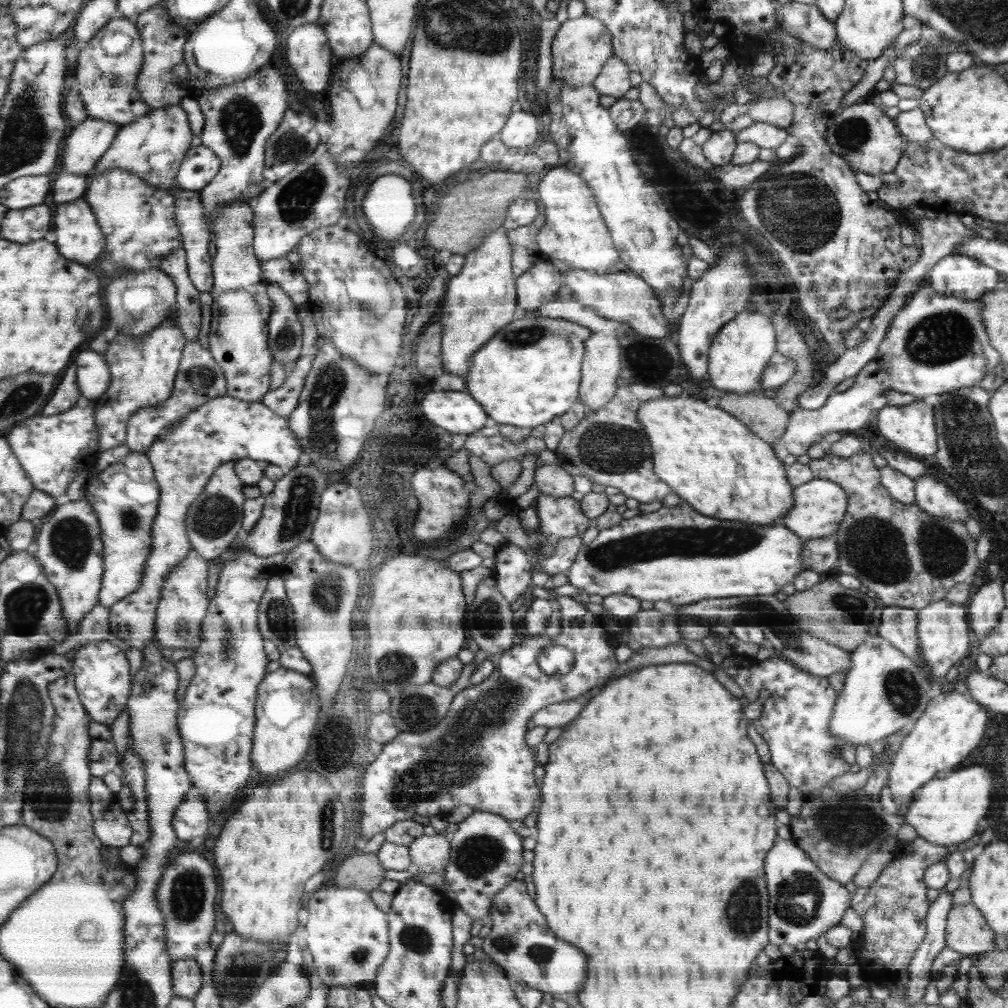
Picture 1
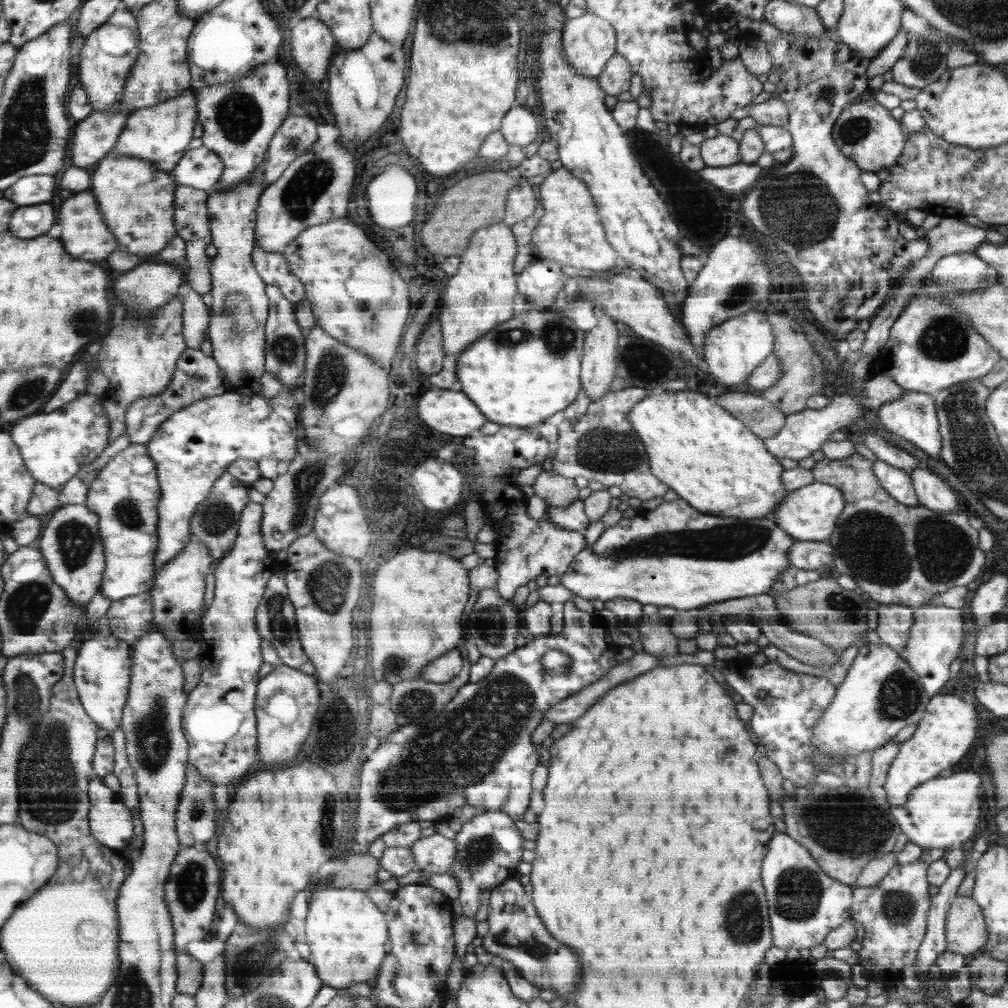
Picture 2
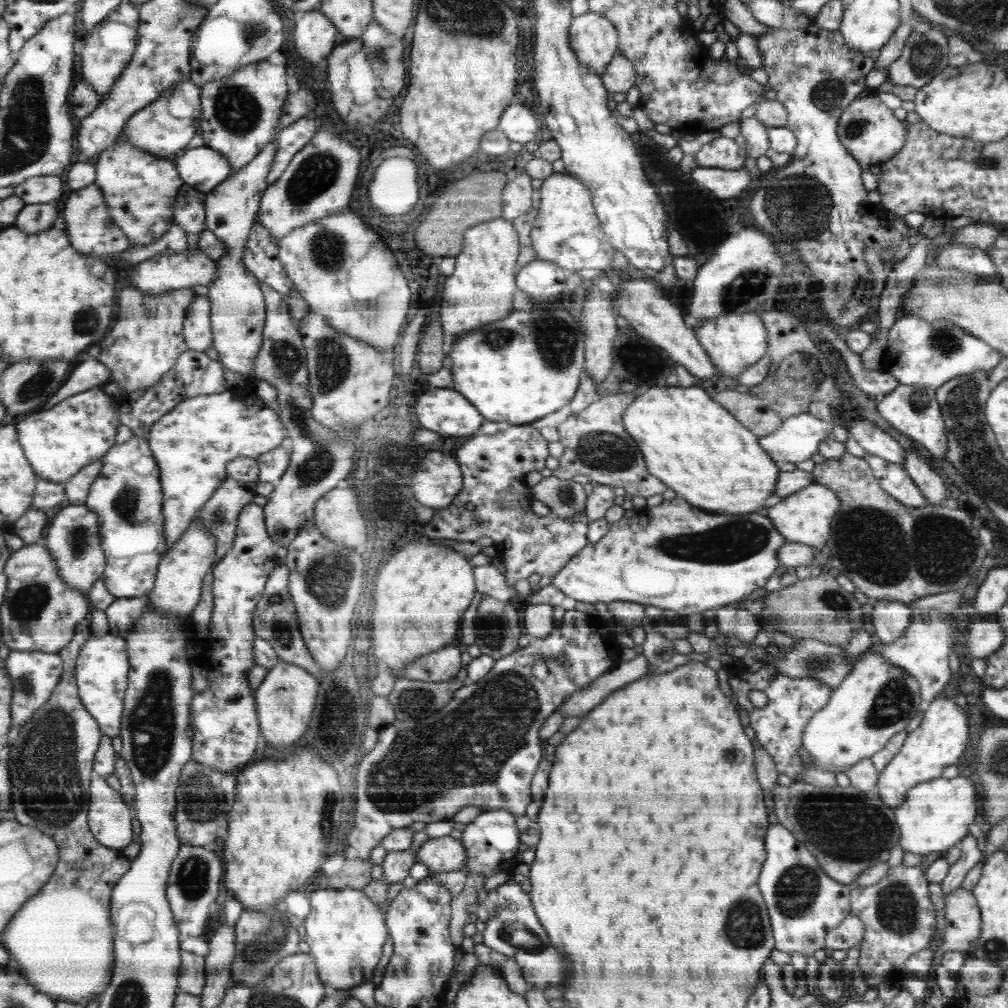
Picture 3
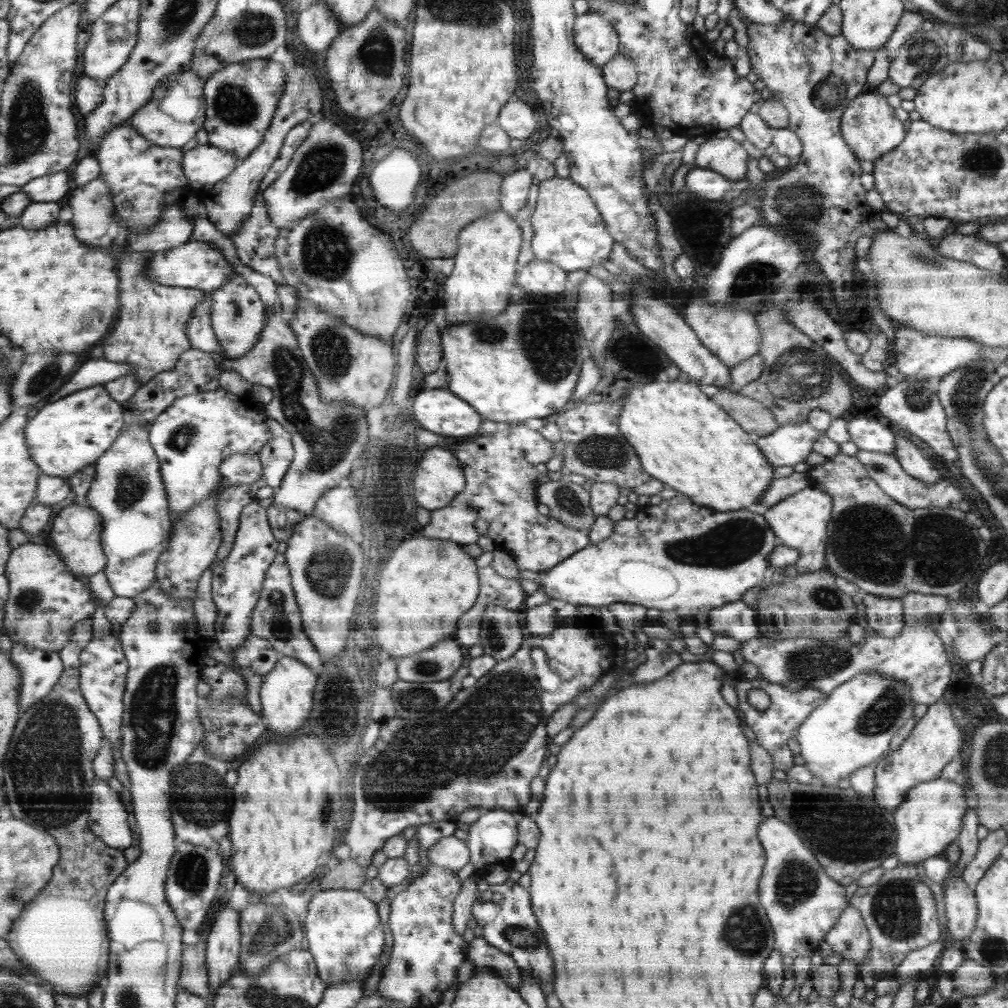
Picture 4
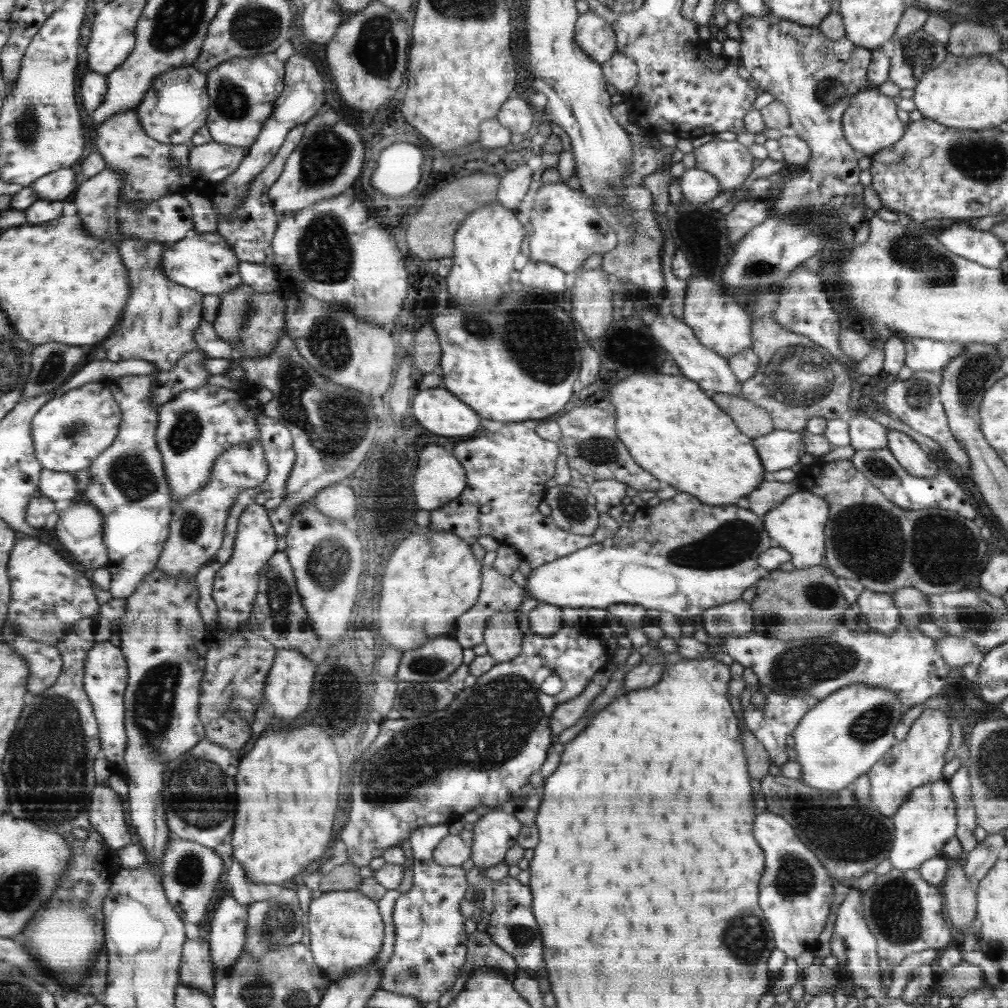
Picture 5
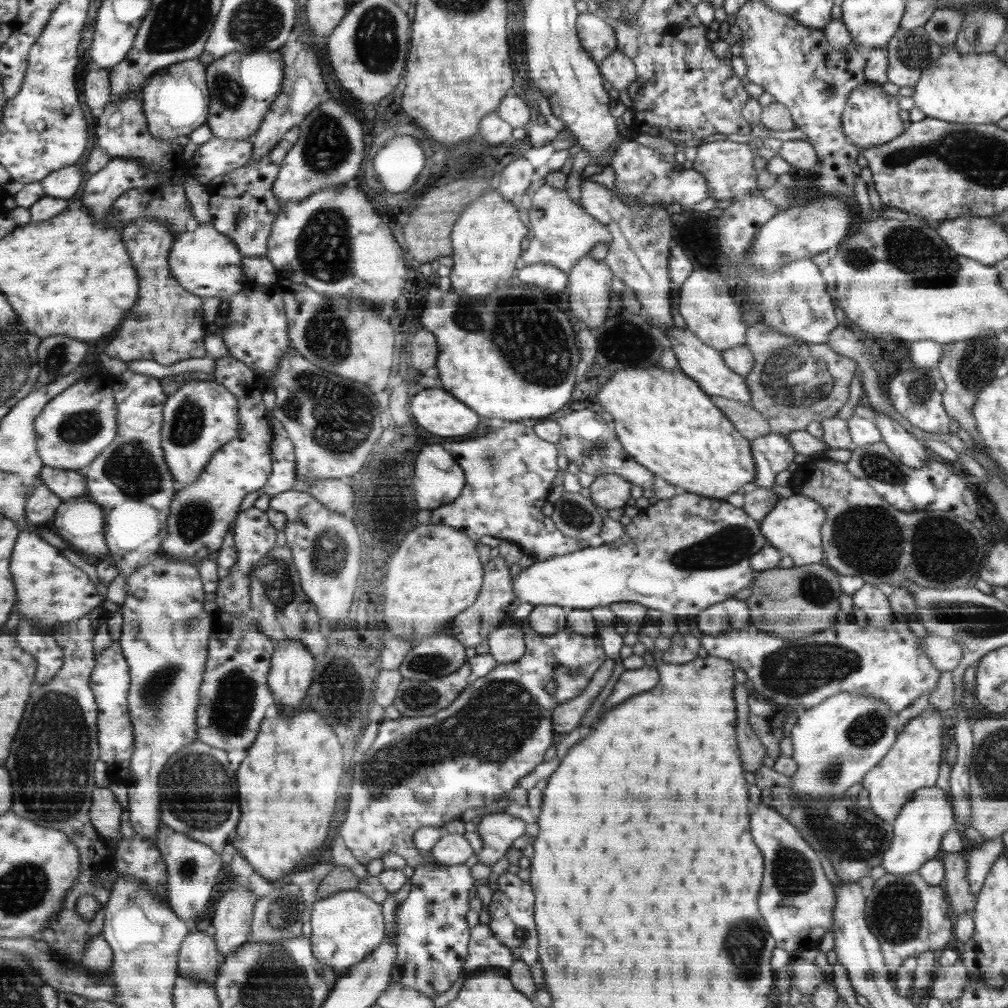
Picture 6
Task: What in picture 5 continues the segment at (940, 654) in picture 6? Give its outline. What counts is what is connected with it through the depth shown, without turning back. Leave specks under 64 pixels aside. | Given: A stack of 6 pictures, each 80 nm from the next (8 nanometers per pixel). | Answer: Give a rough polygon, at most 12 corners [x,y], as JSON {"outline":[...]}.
{"outline":[[961,636],[937,640],[937,650],[951,668],[984,655]]}

